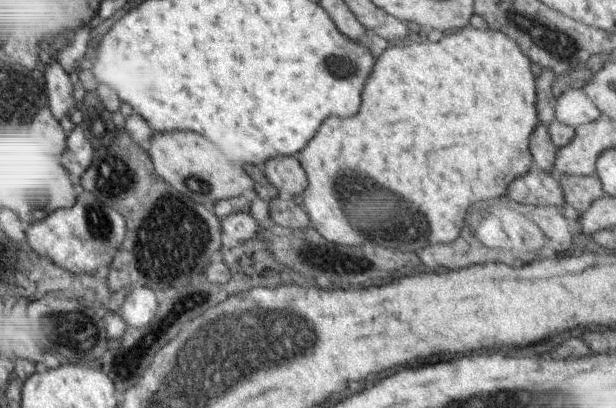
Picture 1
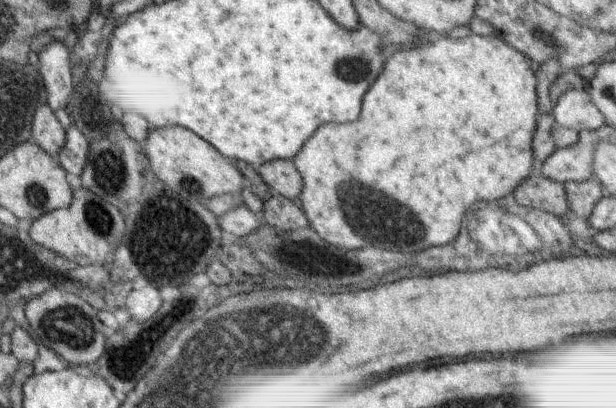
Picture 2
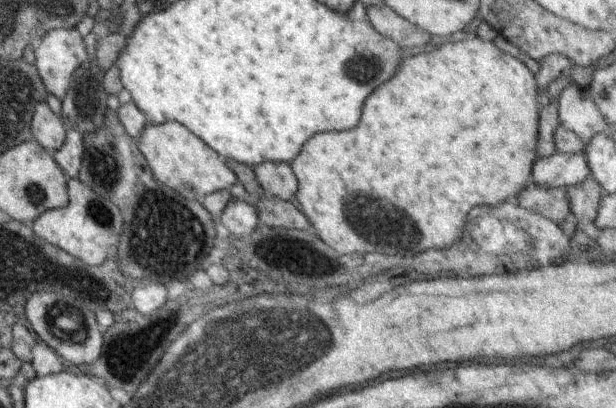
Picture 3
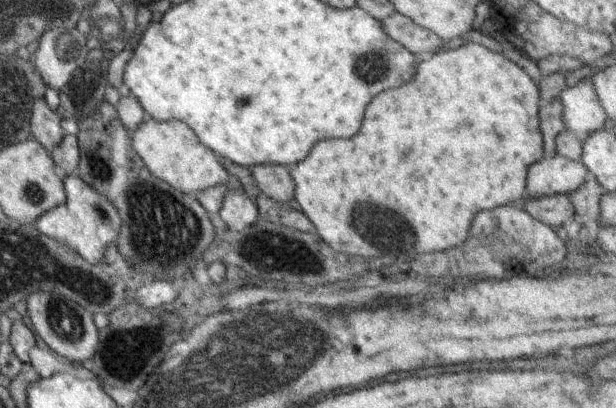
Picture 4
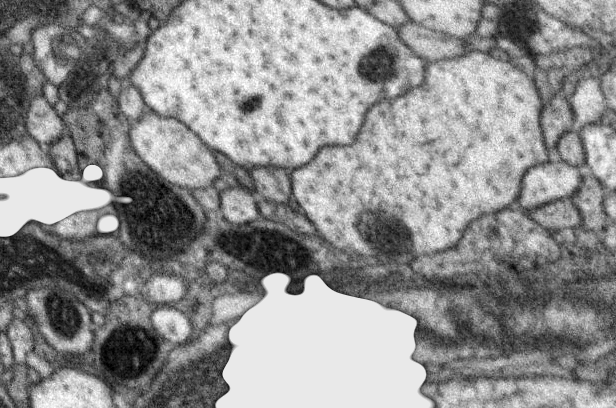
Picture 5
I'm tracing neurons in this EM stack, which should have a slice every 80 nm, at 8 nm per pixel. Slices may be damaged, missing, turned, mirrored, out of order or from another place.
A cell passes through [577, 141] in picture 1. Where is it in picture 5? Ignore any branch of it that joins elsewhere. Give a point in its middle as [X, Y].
[552, 181]

